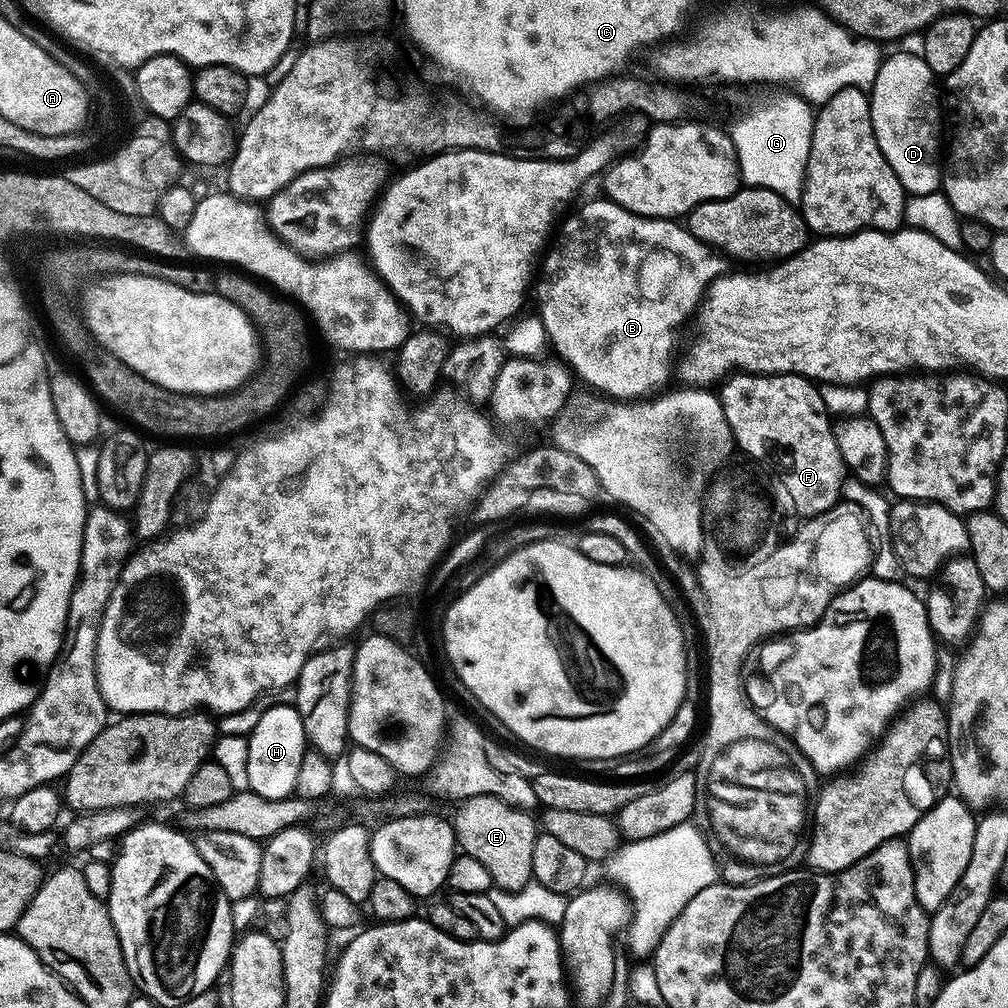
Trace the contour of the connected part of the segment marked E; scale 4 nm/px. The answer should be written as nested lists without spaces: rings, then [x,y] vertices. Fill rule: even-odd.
[[[475,796],[463,801],[457,808],[460,809],[456,812],[454,827],[459,851],[470,858],[478,858],[478,862],[482,862],[482,866],[486,866],[486,870],[490,870],[490,878],[495,887],[504,891],[518,892],[533,881],[534,842],[538,835],[537,821],[536,824],[532,821],[533,813],[518,810],[493,796]]]

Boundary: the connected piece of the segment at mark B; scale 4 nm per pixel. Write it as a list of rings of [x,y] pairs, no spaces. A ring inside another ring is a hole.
[[[607,198],[599,199],[582,205],[576,213],[573,211],[559,225],[558,231],[555,233],[554,239],[543,257],[542,267],[539,269],[538,279],[534,284],[536,300],[540,303],[538,315],[542,326],[545,327],[547,343],[550,345],[551,351],[554,350],[561,356],[557,357],[567,365],[573,377],[579,383],[580,380],[584,383],[581,385],[587,386],[589,389],[595,390],[597,393],[617,402],[636,402],[641,398],[648,398],[653,394],[659,393],[665,387],[663,384],[671,378],[672,359],[676,356],[676,328],[682,327],[695,312],[697,315],[698,309],[701,307],[710,287],[720,277],[725,275],[724,262],[726,260],[715,248],[711,248],[709,244],[704,244],[698,238],[694,238],[694,234],[690,234],[687,227],[675,219],[655,220],[649,216],[639,216],[622,206],[618,206],[613,200]]]

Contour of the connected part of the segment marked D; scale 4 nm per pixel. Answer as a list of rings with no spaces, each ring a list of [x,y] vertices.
[[[896,52],[893,56],[885,55],[881,59],[880,69],[870,89],[870,99],[874,138],[878,138],[878,150],[886,154],[886,162],[890,162],[890,170],[898,174],[898,182],[902,182],[905,193],[908,196],[921,196],[939,192],[942,188],[942,144],[940,148],[942,96],[938,91],[938,77],[930,70],[930,66],[926,66],[923,56],[912,52]]]

